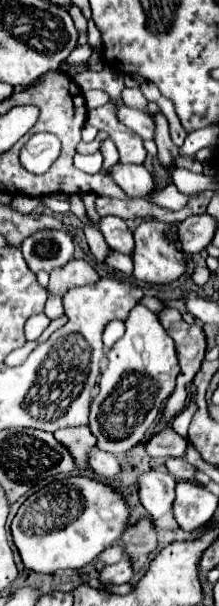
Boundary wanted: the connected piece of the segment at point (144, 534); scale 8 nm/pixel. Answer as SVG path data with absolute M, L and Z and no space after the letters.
M142 519L128 527L128 531L122 535L122 541L126 545L126 555L136 561L140 555L148 555L156 549L156 531L152 521Z

